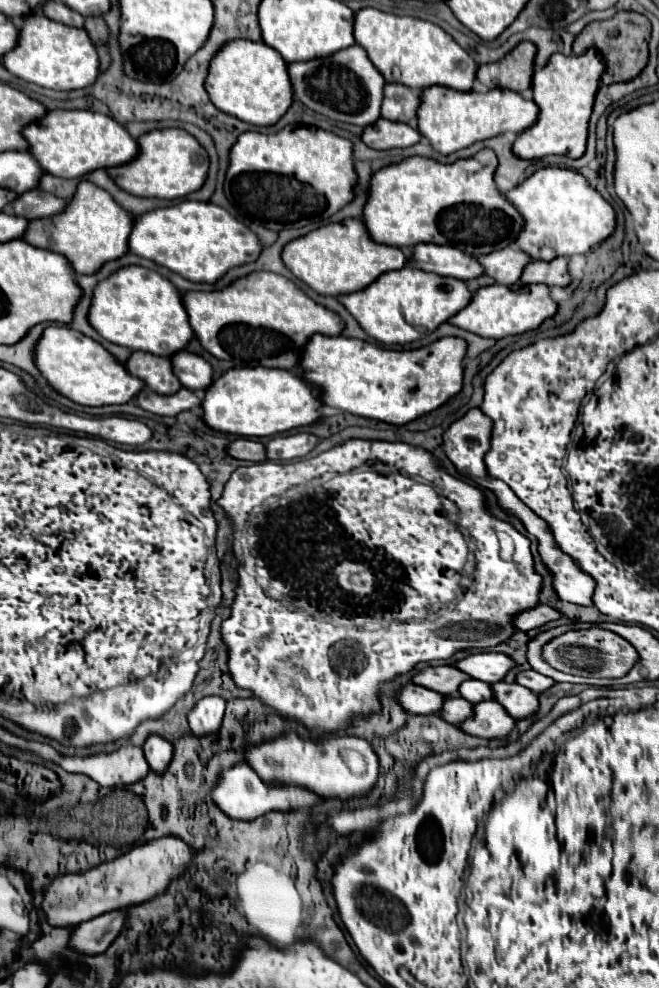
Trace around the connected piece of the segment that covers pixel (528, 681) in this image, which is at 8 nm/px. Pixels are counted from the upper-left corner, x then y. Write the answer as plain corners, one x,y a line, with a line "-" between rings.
532,669
520,671
516,675
516,683
522,685
522,687
526,687
526,689
530,689
530,691
534,691
534,693
542,693
542,691
546,691
546,689
550,689
554,685
554,681
550,681
548,677
540,675
540,673
532,671

